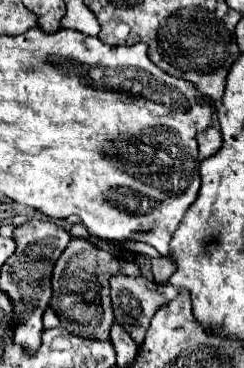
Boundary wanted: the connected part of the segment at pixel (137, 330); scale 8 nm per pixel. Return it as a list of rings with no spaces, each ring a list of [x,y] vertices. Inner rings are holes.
[[[114,276],[110,280],[110,286],[112,286],[112,308],[114,308],[114,316],[116,316],[116,322],[130,334],[130,338],[136,342],[136,344],[142,344],[144,342],[144,336],[146,336],[146,330],[150,326],[150,320],[154,318],[154,314],[170,300],[178,298],[178,288],[172,286],[172,284],[156,284],[156,282],[150,282],[146,280],[144,276],[142,278],[134,278],[134,276]]]

